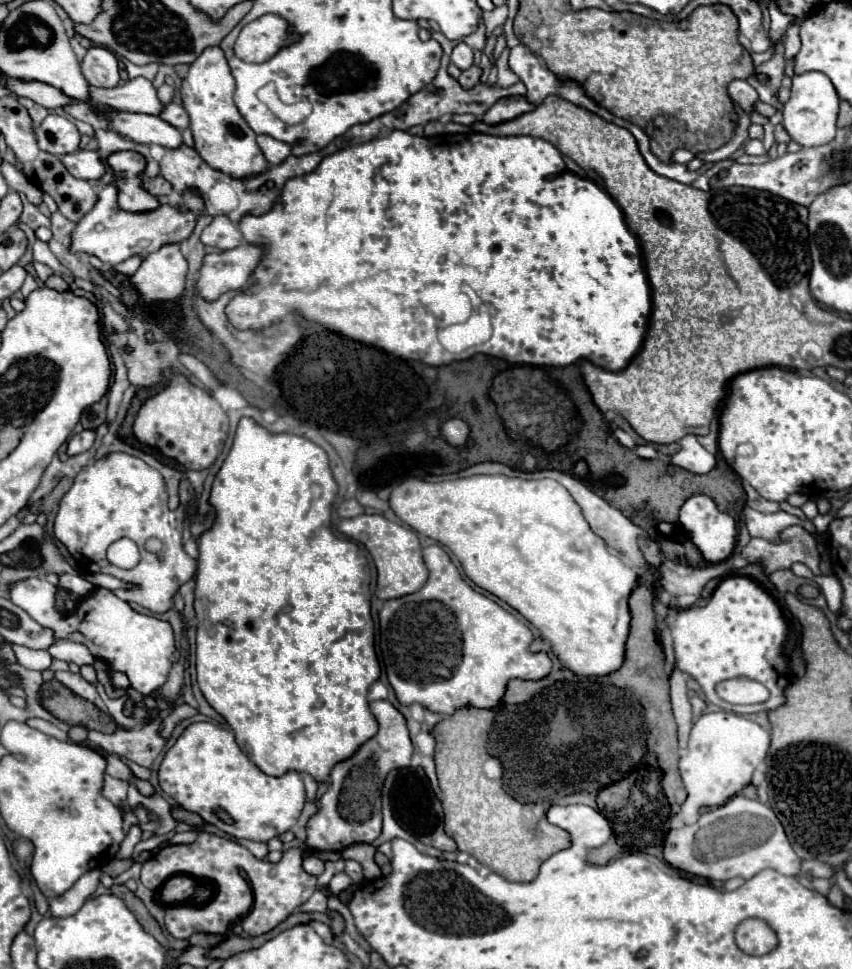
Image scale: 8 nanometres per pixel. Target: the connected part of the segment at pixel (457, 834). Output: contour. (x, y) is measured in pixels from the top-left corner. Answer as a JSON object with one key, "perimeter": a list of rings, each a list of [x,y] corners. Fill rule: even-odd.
{"perimeter":[[[465,706],[431,730],[437,742],[435,766],[445,810],[445,832],[457,842],[460,852],[469,854],[465,864],[481,876],[493,872],[507,880],[531,882],[547,856],[567,848],[567,832],[547,824],[545,812],[549,804],[519,804],[503,790],[499,778],[485,774],[485,762],[491,758],[485,744],[497,710]]]}

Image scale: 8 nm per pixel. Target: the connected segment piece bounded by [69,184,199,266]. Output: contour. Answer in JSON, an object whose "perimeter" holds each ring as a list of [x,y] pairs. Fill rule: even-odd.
{"perimeter":[[[105,184],[99,190],[99,200],[93,206],[93,210],[87,216],[83,216],[83,220],[71,232],[69,250],[73,254],[85,252],[85,254],[97,256],[101,262],[105,262],[109,266],[115,266],[137,254],[151,254],[165,244],[179,244],[189,238],[189,234],[193,232],[193,226],[199,218],[199,216],[195,216],[195,212],[199,212],[199,200],[195,200],[195,196],[187,196],[187,208],[191,208],[191,212],[183,212],[183,200],[181,200],[181,210],[165,204],[157,212],[147,212],[143,216],[135,216],[135,214],[123,212],[119,208],[115,184]]]}

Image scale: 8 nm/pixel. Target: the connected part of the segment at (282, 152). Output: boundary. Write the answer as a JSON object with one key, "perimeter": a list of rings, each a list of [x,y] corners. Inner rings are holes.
{"perimeter":[[[257,136],[257,144],[261,148],[261,152],[265,154],[265,158],[269,160],[269,164],[281,164],[289,154],[291,154],[291,146],[283,144],[271,136]]]}

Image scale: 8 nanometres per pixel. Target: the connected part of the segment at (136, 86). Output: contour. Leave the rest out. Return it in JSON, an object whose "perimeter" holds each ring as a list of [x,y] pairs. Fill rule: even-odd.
{"perimeter":[[[145,78],[129,80],[115,88],[91,88],[91,102],[109,104],[115,110],[159,116],[165,104],[159,100],[155,86]]]}

